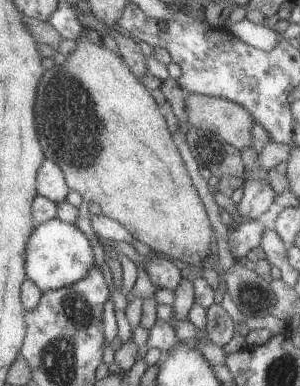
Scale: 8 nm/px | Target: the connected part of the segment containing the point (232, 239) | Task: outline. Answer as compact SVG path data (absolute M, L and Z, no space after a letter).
M258 220L246 221L236 226L228 226L228 250L236 261L242 261L244 256L252 249L260 246L264 226Z

